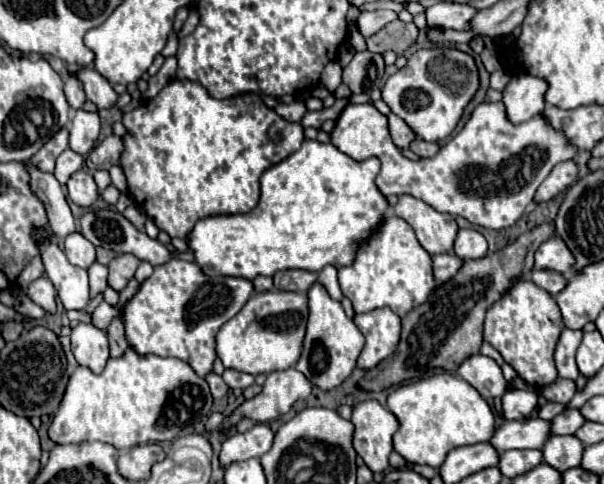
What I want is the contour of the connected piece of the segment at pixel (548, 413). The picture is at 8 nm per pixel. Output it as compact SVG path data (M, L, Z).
M547 403L547 405L543 405L543 407L541 407L539 417L553 419L553 417L557 417L559 413L563 413L565 409L567 409L567 405L565 405L565 403Z

